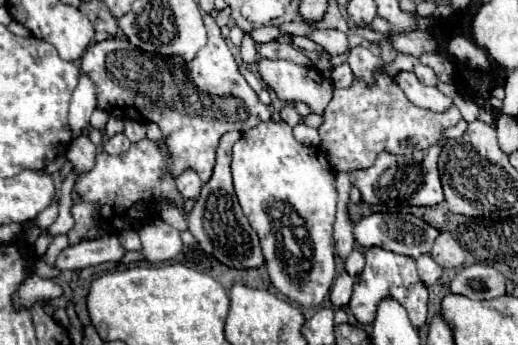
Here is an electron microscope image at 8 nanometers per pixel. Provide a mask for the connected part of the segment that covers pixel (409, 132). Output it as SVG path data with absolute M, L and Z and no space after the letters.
M380 74L374 88L356 80L350 88L334 90L334 98L324 112L324 122L318 128L328 162L336 172L352 172L368 168L382 150L392 154L410 154L412 150L424 150L442 140L440 130L458 124L460 112L456 106L444 114L436 114L426 108L414 106L400 86L386 74Z

